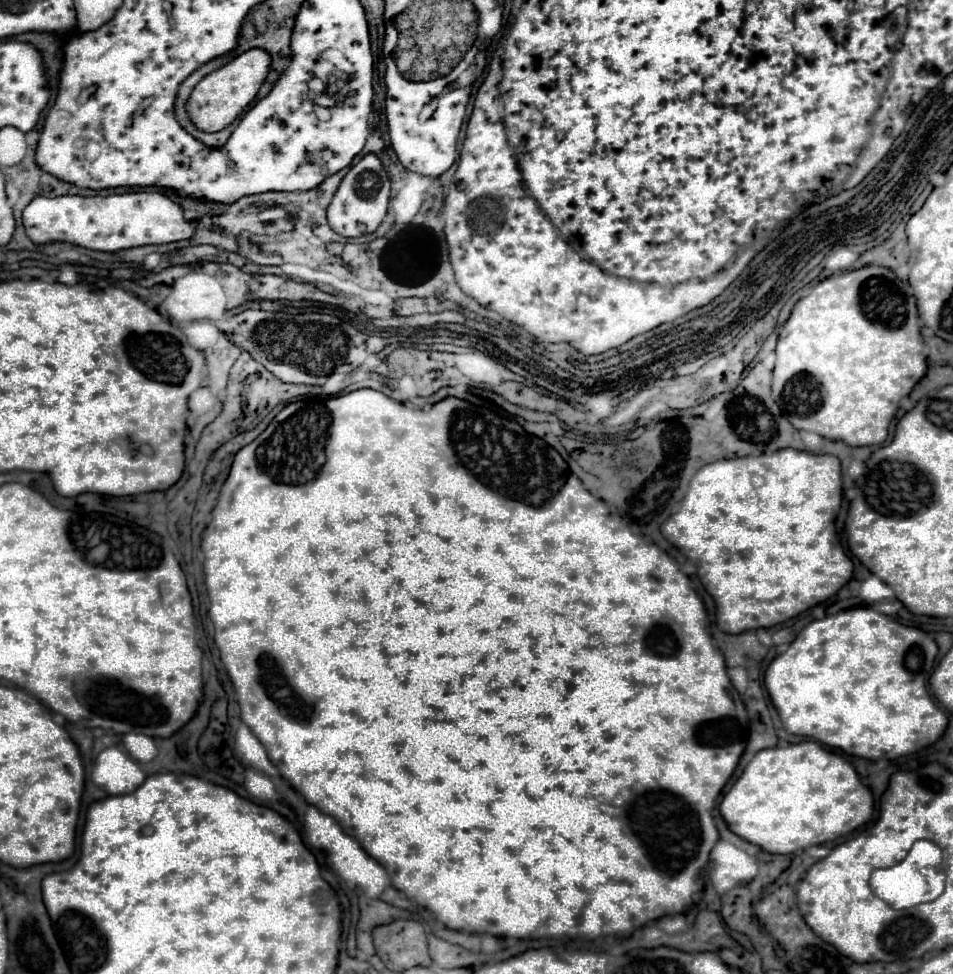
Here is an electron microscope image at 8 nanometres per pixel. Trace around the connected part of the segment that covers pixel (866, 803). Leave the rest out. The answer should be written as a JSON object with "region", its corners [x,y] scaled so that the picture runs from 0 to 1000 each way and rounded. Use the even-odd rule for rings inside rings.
{"region":[[[839,762],[825,768],[814,766],[797,770],[756,823],[756,836],[764,852],[810,877],[833,877],[835,873],[846,873],[850,869],[884,860],[909,846],[915,838],[915,830],[915,815],[902,803],[894,784],[858,762]]]}

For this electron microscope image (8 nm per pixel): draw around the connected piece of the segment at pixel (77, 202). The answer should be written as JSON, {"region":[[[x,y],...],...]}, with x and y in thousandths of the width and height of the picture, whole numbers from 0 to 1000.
{"region":[[[134,197],[134,199],[115,199],[115,201],[38,201],[31,205],[31,209],[23,218],[23,228],[27,234],[27,240],[38,251],[50,251],[50,248],[73,248],[86,255],[94,257],[107,257],[107,259],[124,259],[139,253],[151,253],[151,251],[174,251],[185,246],[195,246],[204,242],[201,230],[193,224],[193,214],[185,207],[180,207],[176,201],[168,197]]]}

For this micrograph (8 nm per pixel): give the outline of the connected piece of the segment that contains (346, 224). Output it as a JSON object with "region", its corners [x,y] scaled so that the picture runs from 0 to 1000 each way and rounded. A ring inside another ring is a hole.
{"region":[[[384,158],[359,183],[359,189],[344,211],[344,230],[353,240],[363,242],[363,244],[390,240],[401,230],[407,218],[407,205],[409,205],[407,179],[395,158]]]}

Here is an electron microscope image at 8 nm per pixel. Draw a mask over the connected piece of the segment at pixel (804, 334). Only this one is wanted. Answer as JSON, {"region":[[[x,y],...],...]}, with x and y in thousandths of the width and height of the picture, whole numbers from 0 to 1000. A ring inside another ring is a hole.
{"region":[[[907,273],[907,275],[900,275],[900,277],[869,283],[867,287],[852,294],[850,300],[835,310],[829,326],[825,329],[825,333],[821,335],[818,345],[816,345],[814,376],[812,376],[812,388],[810,388],[810,407],[812,407],[814,415],[818,417],[818,421],[823,423],[823,427],[829,431],[829,435],[837,441],[856,444],[865,450],[884,452],[892,458],[921,458],[932,448],[932,435],[938,429],[944,411],[955,405],[955,400],[961,396],[961,392],[970,384],[972,384],[972,366],[970,366],[970,349],[967,349],[967,343],[965,343],[963,318],[959,318],[955,308],[949,304],[944,287],[936,277],[925,275],[925,273]]]}

